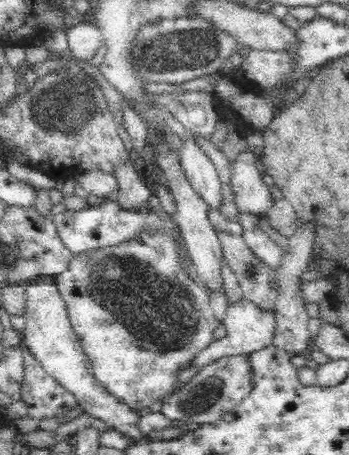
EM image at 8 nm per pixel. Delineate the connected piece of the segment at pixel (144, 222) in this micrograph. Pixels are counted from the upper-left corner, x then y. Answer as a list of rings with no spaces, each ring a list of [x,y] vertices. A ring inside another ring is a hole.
[[[114,194],[104,197],[100,206],[89,206],[89,208],[78,211],[66,209],[64,213],[52,215],[52,219],[55,222],[57,233],[64,247],[69,252],[72,252],[74,256],[85,251],[92,251],[103,247],[120,246],[120,244],[124,244],[126,241],[140,238],[142,233],[146,231],[150,231],[150,233],[166,233],[175,240],[175,248],[177,248],[177,256],[181,268],[187,272],[189,278],[193,278],[193,281],[201,288],[206,289],[204,283],[198,277],[198,271],[196,271],[196,267],[192,263],[192,257],[188,253],[184,236],[182,236],[181,230],[174,221],[174,218],[161,206],[151,206],[149,200],[146,200],[140,208],[122,208],[117,203]]]

